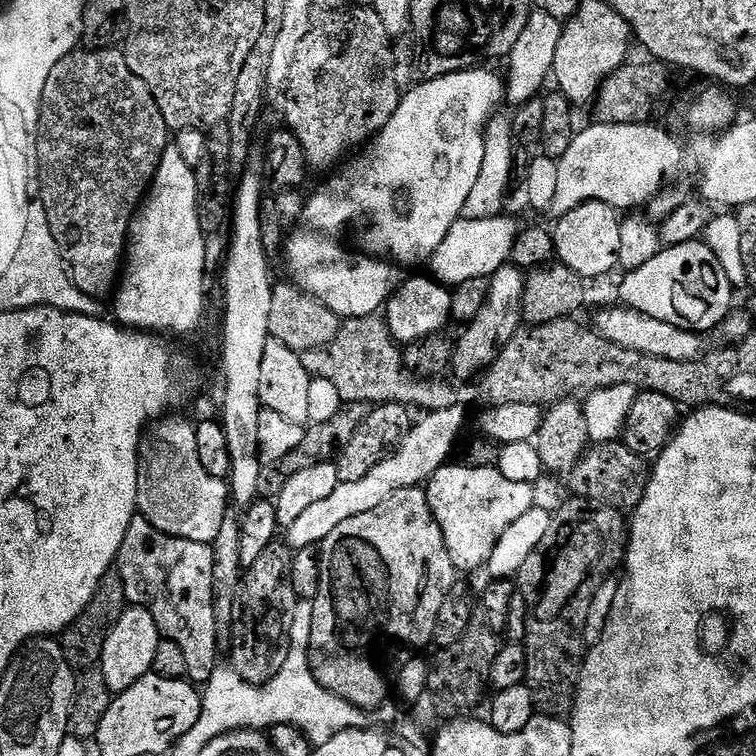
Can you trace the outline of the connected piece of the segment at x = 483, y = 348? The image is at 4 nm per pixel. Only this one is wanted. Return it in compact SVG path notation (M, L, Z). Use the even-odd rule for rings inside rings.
M509 262L502 265L490 277L489 293L486 294L485 304L474 313L468 324L468 329L455 341L452 350L451 375L457 381L468 382L477 374L489 368L496 360L502 342L514 338L514 334L522 327L522 290L524 289L525 273Z

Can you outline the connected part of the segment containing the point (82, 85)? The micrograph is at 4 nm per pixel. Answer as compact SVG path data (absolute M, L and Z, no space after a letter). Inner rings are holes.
M119 47L93 48L72 52L66 58L62 58L62 62L54 66L54 70L50 70L50 78L46 78L46 90L42 90L38 127L40 136L38 132L34 140L34 156L35 159L36 156L40 159L40 196L44 199L42 210L50 222L50 234L54 234L54 242L64 259L74 286L78 286L82 294L90 294L90 298L101 302L107 301L107 296L109 299L113 295L122 276L122 261L126 256L128 227L132 225L132 217L136 215L144 197L148 195L148 189L152 187L152 180L156 177L158 166L162 162L162 154L170 146L170 131L166 120L162 118L162 111L158 108L154 95L150 94L145 82L130 70Z

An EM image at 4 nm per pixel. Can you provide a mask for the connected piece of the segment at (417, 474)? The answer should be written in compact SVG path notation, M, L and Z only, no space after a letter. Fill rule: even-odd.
M458 407L421 415L421 420L419 417L413 423L408 437L400 443L399 448L391 456L378 462L378 466L374 466L374 470L370 470L366 478L361 478L358 482L339 484L334 494L306 509L286 529L288 547L293 550L316 548L324 541L326 534L331 534L337 526L342 526L346 518L355 518L358 514L366 514L366 510L374 510L374 506L386 502L386 498L390 498L390 494L398 494L398 490L421 487L439 468L449 463L451 456L448 455L464 428L464 412L463 407Z

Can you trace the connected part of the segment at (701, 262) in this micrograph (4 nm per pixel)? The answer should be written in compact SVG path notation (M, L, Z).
M699 239L684 245L661 247L654 258L644 266L623 273L619 303L625 308L670 322L670 326L689 328L691 332L708 334L711 328L719 329L733 311L734 287L722 268L714 251Z

